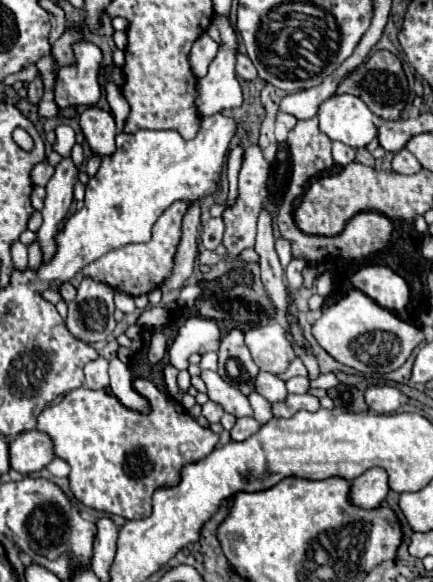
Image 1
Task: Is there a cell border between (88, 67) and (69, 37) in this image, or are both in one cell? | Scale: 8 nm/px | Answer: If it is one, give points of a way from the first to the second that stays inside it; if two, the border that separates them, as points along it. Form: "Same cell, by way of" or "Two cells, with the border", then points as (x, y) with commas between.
Two cells, with the border (60, 66), (71, 65), (72, 63), (74, 63), (72, 45), (76, 41), (79, 41), (81, 38), (84, 37)

